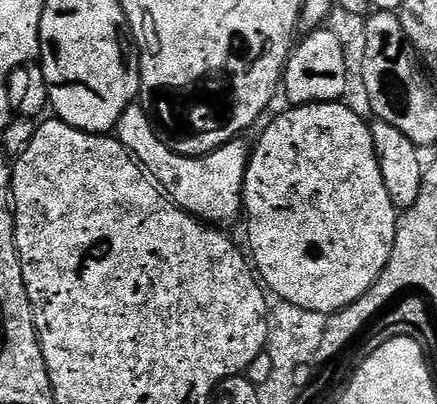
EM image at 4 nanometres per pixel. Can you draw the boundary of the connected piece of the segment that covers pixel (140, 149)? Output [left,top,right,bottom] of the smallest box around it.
[117,104,249,224]

